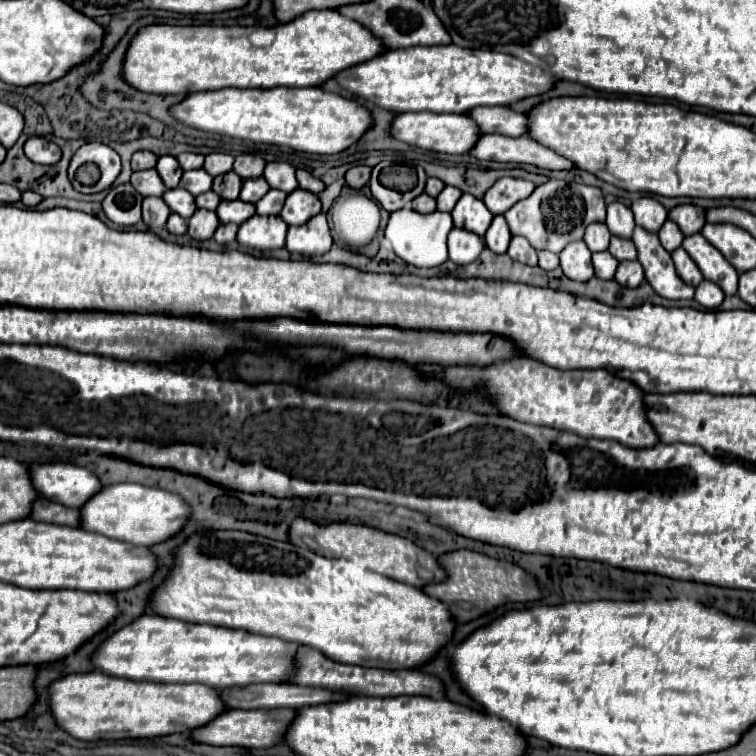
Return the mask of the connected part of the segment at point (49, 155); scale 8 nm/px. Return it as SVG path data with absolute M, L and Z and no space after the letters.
M28 137L28 141L24 143L24 153L30 161L42 165L52 165L60 161L60 147L44 137Z

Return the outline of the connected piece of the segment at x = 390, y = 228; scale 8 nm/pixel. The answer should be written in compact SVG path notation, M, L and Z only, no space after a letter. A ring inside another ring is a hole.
M404 207L390 215L384 237L390 241L394 253L400 259L404 259L406 263L410 263L414 267L438 267L448 259L446 237L452 227L454 225L452 225L450 213L444 213L444 211L418 213L418 211L412 211L410 207Z

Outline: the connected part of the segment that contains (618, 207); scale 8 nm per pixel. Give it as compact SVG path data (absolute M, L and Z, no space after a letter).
M620 201L610 203L610 205L608 205L608 215L606 215L606 225L608 225L608 229L610 229L612 235L630 239L634 227L636 227L632 209L626 207L626 205L620 203Z

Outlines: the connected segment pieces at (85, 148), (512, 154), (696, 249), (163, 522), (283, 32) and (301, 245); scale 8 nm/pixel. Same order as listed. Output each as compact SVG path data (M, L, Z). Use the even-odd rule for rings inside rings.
M96 141L82 145L74 153L74 157L70 161L70 167L68 167L68 177L70 177L72 185L74 185L74 189L80 191L80 193L98 193L102 189L108 189L114 183L114 179L118 177L118 173L120 173L120 157L118 157L118 153L112 147L108 147L104 143L96 143ZM88 161L92 161L92 163L96 163L100 167L102 177L100 177L98 183L86 187L86 185L80 185L76 181L75 175L76 169L82 163L88 163Z
M480 135L476 145L470 149L476 159L500 161L500 163L528 163L540 169L570 169L572 163L552 149L532 141L528 135L506 137L506 135Z
M694 233L694 235L684 237L682 247L696 261L696 265L700 267L704 279L718 283L726 295L736 293L736 289L738 289L738 271L722 257L722 253L718 249L714 249L714 245L710 245L702 237L702 233Z
M116 483L106 485L98 493L94 493L80 509L80 529L102 533L110 539L118 539L130 545L154 545L176 531L180 531L190 517L188 505L178 497L162 489L144 487L138 483Z
M306 11L298 15L294 21L276 27L276 39L270 47L254 47L250 43L250 33L254 27L242 25L146 25L132 39L124 53L122 73L120 77L134 89L142 89L144 93L192 93L206 89L222 89L222 87L316 87L346 65L354 65L358 61L366 61L374 53L382 51L382 45L362 29L362 25L354 25L354 21L346 21L338 11Z
M318 213L302 227L290 227L286 237L286 249L300 255L324 255L332 247L330 227L326 215Z

